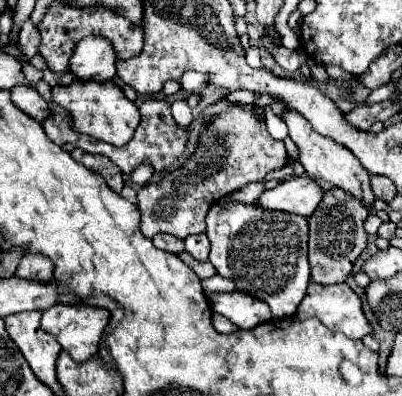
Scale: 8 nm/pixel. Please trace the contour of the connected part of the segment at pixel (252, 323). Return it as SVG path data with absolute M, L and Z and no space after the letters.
M242 291L210 293L208 301L210 301L210 307L214 313L224 315L240 329L254 329L256 325L272 319L272 311L266 301L256 299Z

